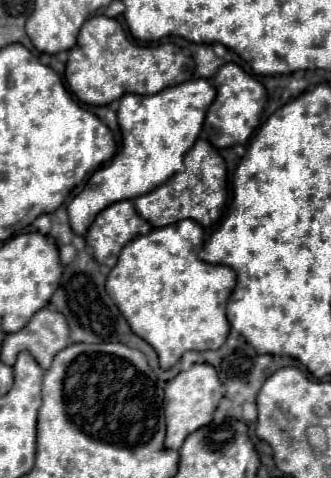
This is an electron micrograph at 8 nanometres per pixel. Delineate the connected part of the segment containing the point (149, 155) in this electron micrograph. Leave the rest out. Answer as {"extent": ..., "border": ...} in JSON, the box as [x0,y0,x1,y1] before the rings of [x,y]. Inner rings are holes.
{"extent":[67,78,217,236],"border":[[[207,78],[185,80],[181,84],[167,86],[157,94],[125,94],[119,100],[117,110],[123,148],[107,166],[95,170],[85,188],[69,202],[67,212],[73,232],[85,236],[99,210],[107,208],[111,202],[133,200],[139,194],[147,194],[147,190],[155,190],[155,186],[167,182],[171,174],[183,170],[183,154],[187,154],[195,144],[207,106],[211,106],[215,94],[217,90]]]}

